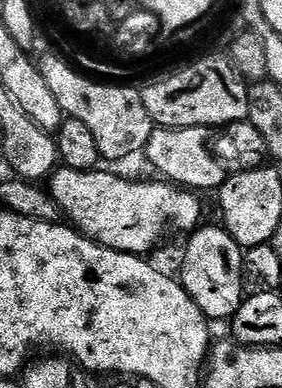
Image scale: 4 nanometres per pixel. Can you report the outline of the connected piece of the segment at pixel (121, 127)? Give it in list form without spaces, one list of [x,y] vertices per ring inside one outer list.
[[[51,50],[36,55],[40,73],[44,81],[48,81],[48,90],[55,95],[63,116],[81,121],[91,131],[99,156],[103,160],[126,159],[137,151],[138,154],[145,152],[148,137],[152,137],[156,125],[148,109],[144,109],[141,90],[137,86],[121,87],[124,86],[121,82],[102,79],[90,84],[81,70],[71,66],[57,50]]]

